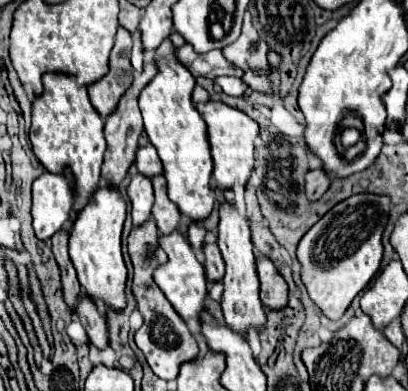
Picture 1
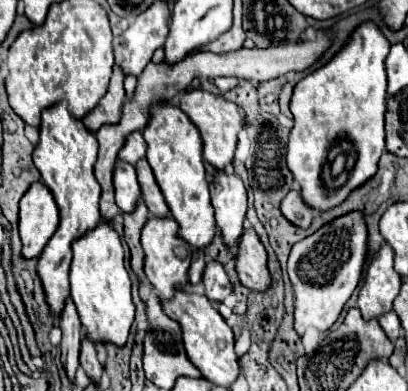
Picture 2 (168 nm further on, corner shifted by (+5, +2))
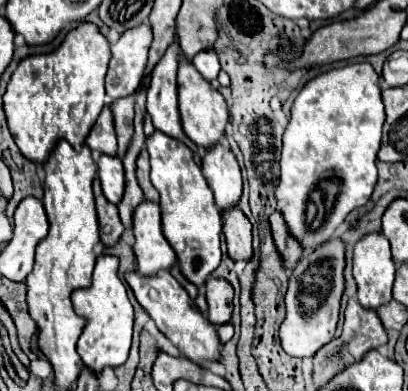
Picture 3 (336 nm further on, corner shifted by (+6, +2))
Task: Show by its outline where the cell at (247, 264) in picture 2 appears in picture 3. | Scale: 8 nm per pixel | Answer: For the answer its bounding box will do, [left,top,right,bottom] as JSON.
[224,208,252,262]

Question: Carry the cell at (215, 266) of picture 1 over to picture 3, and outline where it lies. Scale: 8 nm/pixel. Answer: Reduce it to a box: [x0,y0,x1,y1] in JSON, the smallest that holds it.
[206,278,234,324]

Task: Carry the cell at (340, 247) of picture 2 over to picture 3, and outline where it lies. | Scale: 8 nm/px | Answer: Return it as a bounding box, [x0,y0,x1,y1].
[280,238,346,358]

